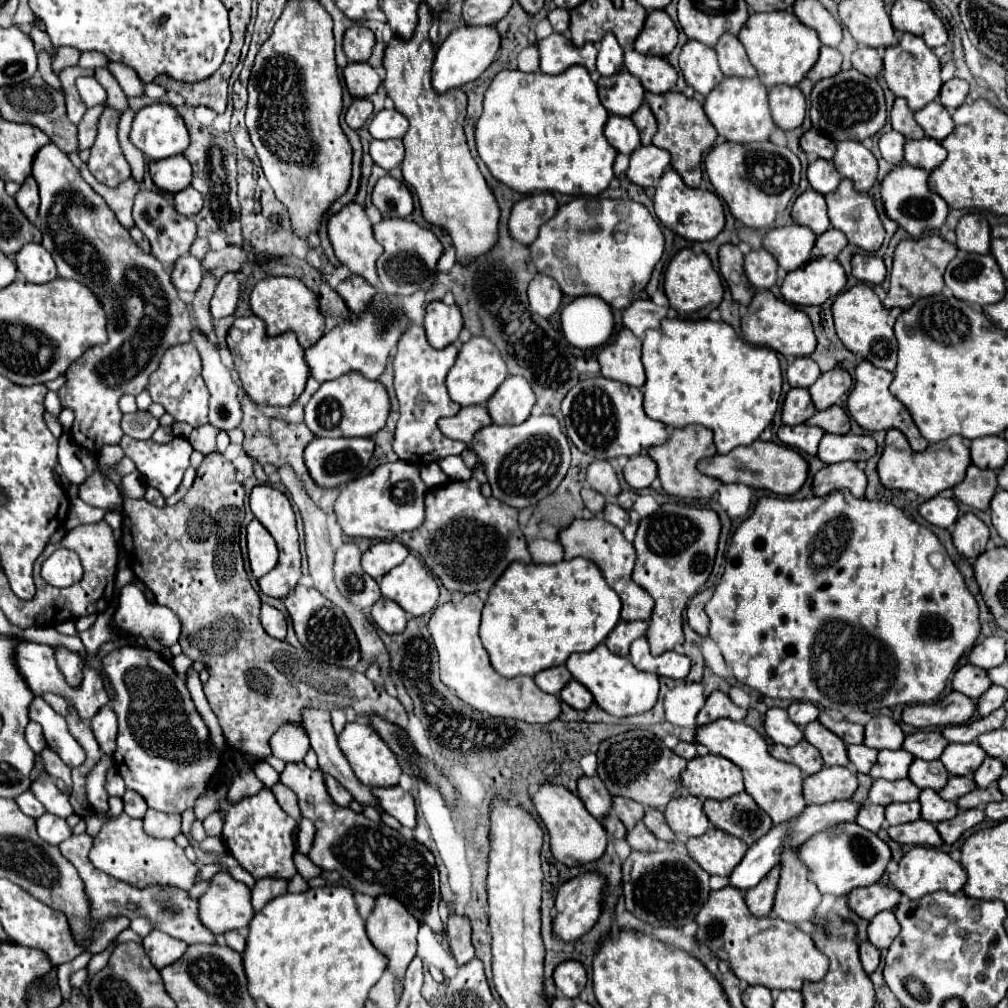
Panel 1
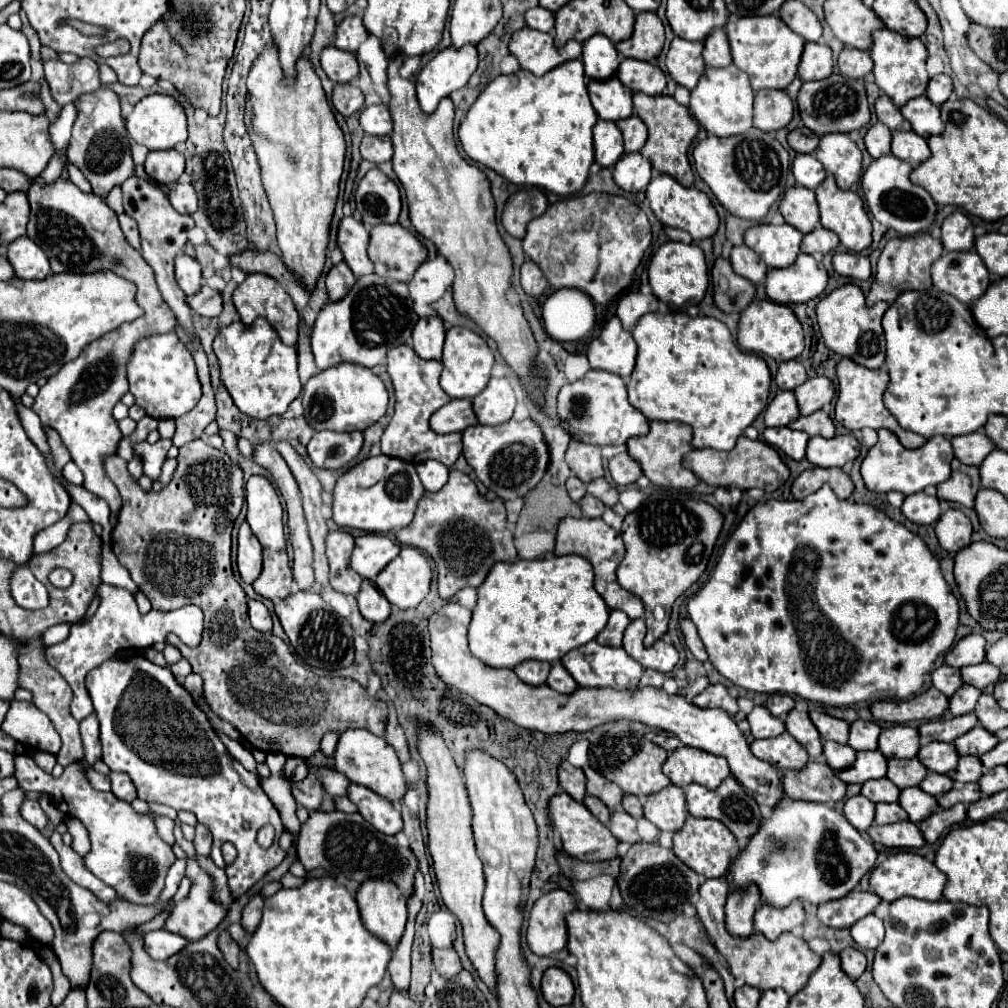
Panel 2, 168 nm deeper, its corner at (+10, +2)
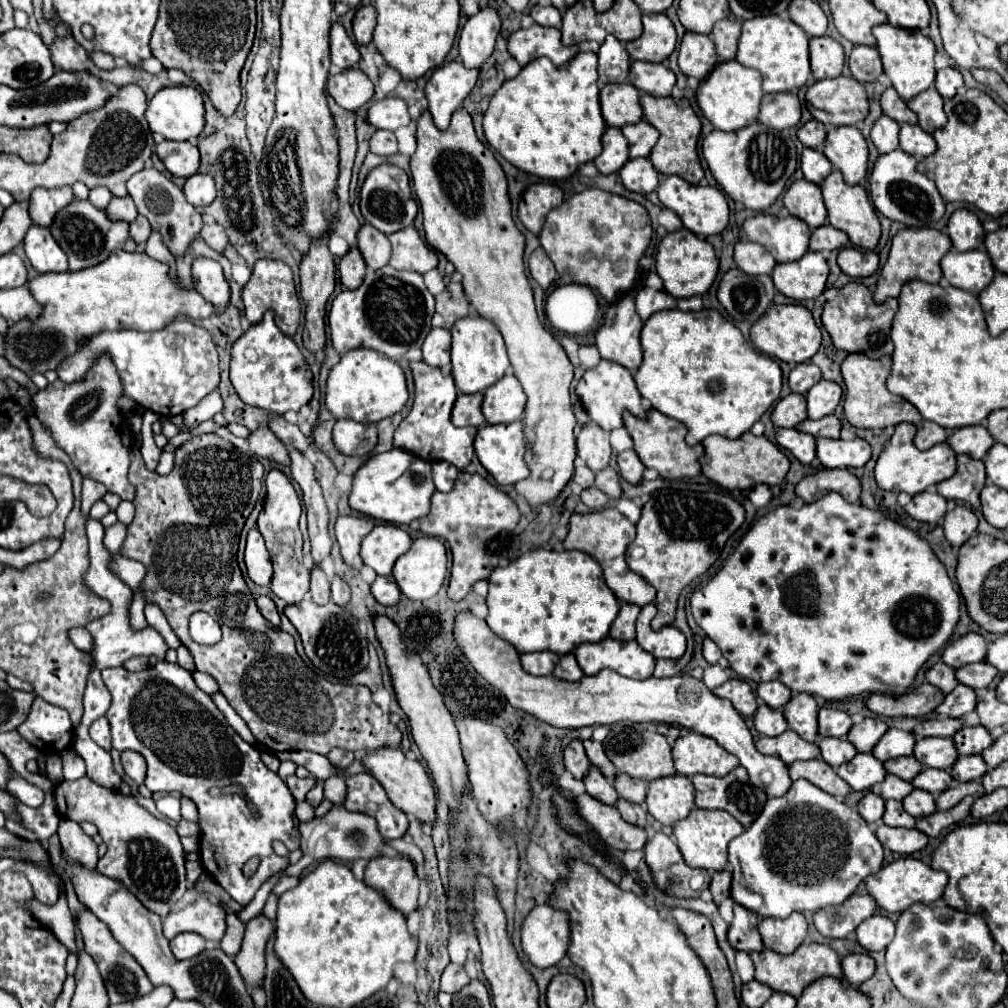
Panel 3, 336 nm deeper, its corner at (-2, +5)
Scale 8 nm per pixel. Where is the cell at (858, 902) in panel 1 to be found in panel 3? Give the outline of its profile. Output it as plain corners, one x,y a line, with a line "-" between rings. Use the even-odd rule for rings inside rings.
853,894
843,904
817,910
813,916
813,924
817,932
827,938
847,938
863,920
873,916
875,910
877,904
871,896

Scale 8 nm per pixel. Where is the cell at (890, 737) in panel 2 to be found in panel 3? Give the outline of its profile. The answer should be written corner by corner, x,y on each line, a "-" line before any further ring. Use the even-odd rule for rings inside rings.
889,728
885,736
877,742
877,748
873,748
873,754
885,762
899,756
911,756
913,746
915,746
915,738
911,736
911,732

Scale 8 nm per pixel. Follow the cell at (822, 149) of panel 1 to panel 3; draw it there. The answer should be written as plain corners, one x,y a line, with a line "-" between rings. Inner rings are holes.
809,120
805,122
799,130
797,130
797,138
801,140
803,146
807,148
819,148
823,142
825,142
825,136
827,136
827,130
821,122
817,120

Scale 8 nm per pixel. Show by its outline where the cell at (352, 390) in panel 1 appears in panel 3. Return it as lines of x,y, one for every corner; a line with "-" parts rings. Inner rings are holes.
355,348
345,352
341,362
333,366
327,378
325,402
335,418
349,416
355,422
379,422
401,412
407,400
409,392
401,366
389,356
381,356
381,352
373,352
369,348

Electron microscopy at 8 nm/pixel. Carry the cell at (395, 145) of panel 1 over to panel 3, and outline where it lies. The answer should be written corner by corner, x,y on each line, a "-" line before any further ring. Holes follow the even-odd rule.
377,130
371,136
369,144
371,144
371,152
375,152
379,156
385,156
385,158
389,158
397,152
397,138
389,130

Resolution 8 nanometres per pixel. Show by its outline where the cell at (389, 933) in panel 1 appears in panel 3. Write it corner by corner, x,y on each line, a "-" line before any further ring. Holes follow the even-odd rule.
379,856
365,868
365,884
381,890
393,908
405,916
417,908
419,876
411,860
399,856

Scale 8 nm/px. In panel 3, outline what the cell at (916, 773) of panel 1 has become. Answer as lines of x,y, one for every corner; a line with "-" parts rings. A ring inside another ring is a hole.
909,756
909,758
893,758
885,762
885,770
887,774
895,774
907,782
911,782
919,772
921,772
921,764

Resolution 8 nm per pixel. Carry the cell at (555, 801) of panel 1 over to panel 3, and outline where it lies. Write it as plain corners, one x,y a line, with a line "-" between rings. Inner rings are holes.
589,794
577,796
575,804
579,814
595,828
595,832
601,836
607,848
625,852
625,850
641,850
645,846
647,830
625,822
621,814
615,810
615,806
601,804

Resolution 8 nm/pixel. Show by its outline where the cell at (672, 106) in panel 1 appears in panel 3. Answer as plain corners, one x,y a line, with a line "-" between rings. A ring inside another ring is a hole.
645,94
645,96
641,96
641,108
643,108
645,120
659,130
659,140
649,154
649,160
653,162
655,170
665,176
679,174
687,182
699,184
703,180
703,168
701,168
699,154
697,154
697,140
699,140
699,132
701,132
701,122
699,122
697,114
693,112
689,100
687,98
677,100
671,96
669,98
653,98
653,96

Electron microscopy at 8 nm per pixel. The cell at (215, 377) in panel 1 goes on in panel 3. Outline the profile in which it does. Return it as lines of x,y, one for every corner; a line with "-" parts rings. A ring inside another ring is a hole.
143,168
141,172
133,174
127,180
127,190
129,190
139,214
143,214
149,220
151,228
163,236
163,242
167,244
171,254
183,256
183,252
193,242
195,234
203,228
203,218
201,218
199,210
185,200
183,190
177,188
165,174
161,174
155,168

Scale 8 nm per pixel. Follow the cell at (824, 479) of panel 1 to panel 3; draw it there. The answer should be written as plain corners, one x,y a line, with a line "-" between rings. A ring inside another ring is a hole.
825,468
821,472
805,476
795,488
795,494
803,498
803,502
815,502
829,492
837,492
845,496
845,500
855,504
861,494
861,484
847,470
827,470

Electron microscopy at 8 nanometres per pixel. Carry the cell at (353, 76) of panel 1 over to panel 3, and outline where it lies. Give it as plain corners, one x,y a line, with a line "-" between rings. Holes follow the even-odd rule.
333,22
331,26
331,62
339,66
341,70
357,66
361,54
355,48
355,42
347,36
345,28
339,22

